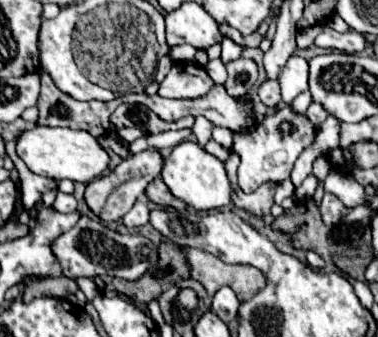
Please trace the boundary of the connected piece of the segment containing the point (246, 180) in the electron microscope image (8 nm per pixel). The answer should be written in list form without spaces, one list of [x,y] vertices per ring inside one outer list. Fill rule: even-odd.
[[[289,104],[283,108],[273,108],[271,114],[265,114],[261,120],[255,120],[245,132],[233,132],[233,152],[239,154],[241,164],[237,170],[239,188],[243,192],[253,192],[265,182],[283,182],[289,178],[297,156],[313,142],[315,126],[309,122],[307,116],[297,114]],[[279,122],[291,122],[295,126],[293,134],[281,134]]]

